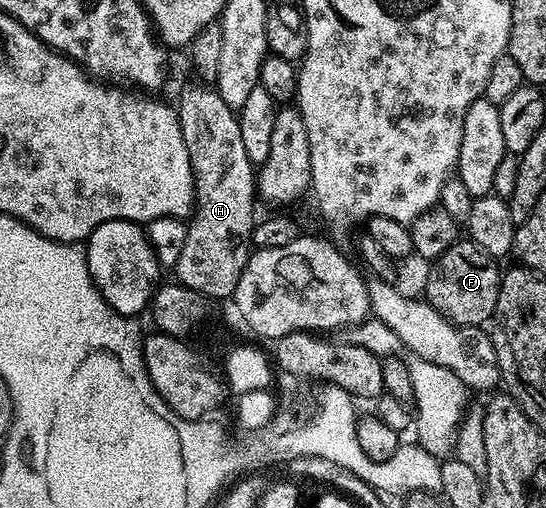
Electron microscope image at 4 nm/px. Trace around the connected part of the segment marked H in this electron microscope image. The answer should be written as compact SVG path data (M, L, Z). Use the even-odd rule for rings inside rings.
M195 83L181 90L178 103L182 142L186 142L186 154L190 154L194 174L196 206L187 221L186 246L182 246L174 275L190 290L216 301L227 296L229 299L235 293L250 255L254 227L252 203L258 200L257 169L246 158L239 115L222 102L215 87Z

